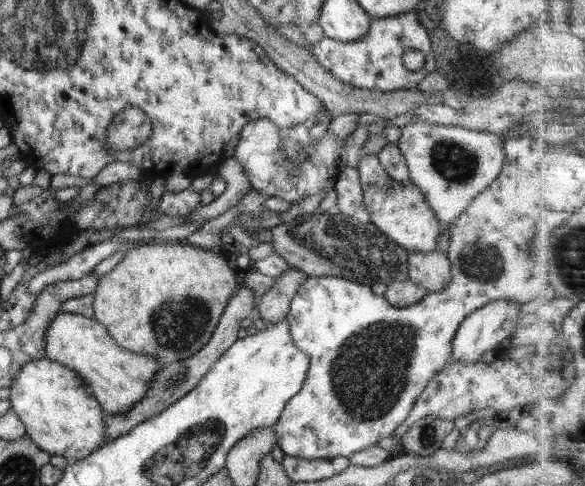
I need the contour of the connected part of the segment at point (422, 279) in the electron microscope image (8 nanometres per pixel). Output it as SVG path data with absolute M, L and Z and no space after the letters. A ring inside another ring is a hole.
M408 251L408 278L421 285L428 293L440 292L451 280L448 257L442 251L430 253Z

